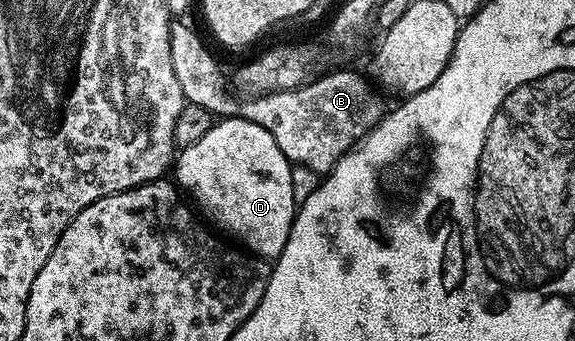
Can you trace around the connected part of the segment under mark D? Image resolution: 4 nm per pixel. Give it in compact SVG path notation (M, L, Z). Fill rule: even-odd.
M229 116L217 119L198 142L179 149L174 160L174 180L189 197L192 195L196 199L195 207L201 213L204 211L217 224L217 229L225 228L230 235L241 240L239 243L251 255L272 262L282 254L298 211L292 169L293 165L289 164L282 150L278 150L278 142L274 142L270 130L262 130L262 126L243 120L241 116Z

